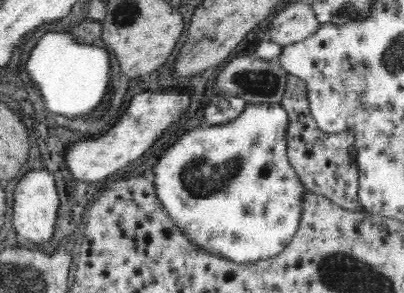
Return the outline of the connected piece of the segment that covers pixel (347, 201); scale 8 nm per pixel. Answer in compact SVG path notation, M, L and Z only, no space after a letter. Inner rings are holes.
M286 75L286 89L280 105L289 115L287 129L287 158L297 173L304 188L328 198L336 204L352 211L364 211L359 202L359 166L356 160L349 157L349 148L354 145L354 132L344 130L342 133L327 134L317 126L312 117L308 103L306 81L296 75Z

